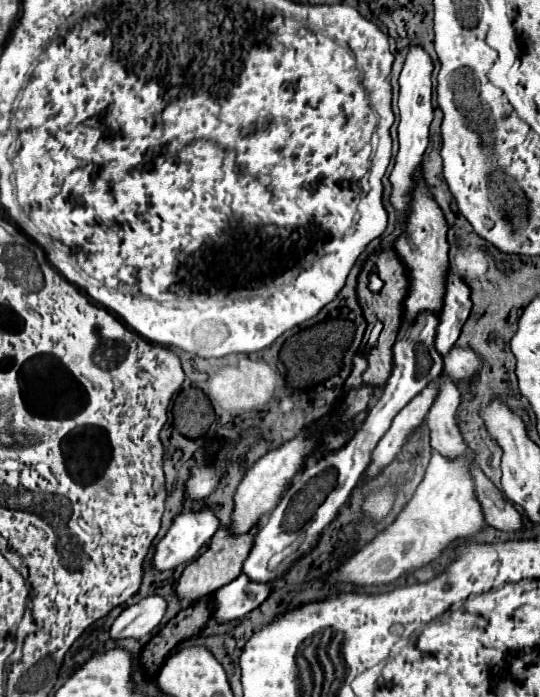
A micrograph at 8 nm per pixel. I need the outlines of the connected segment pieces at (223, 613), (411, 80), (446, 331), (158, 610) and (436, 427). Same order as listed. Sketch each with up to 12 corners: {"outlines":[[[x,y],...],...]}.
{"outlines":[[[240,575],[212,593],[212,619],[228,623],[256,609],[270,583]],[[422,45],[408,49],[400,73],[398,157],[392,203],[404,229],[412,173],[428,147],[432,121],[432,59]],[[448,271],[436,349],[446,355],[472,307],[470,287]],[[152,595],[124,609],[110,639],[146,639],[166,603]],[[448,375],[426,421],[432,449],[448,457],[466,449],[456,429],[460,391]]]}

